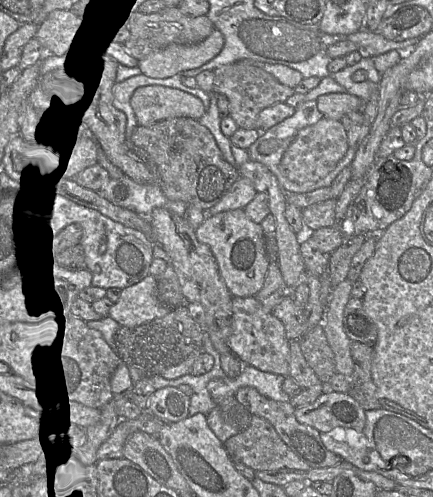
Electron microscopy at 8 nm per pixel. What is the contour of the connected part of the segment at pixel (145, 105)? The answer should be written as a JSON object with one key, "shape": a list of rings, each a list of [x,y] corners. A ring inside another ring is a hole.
{"shape":[[[161,85],[137,88],[130,104],[138,125],[145,127],[171,118],[185,117],[199,120],[206,112],[198,97]]]}

